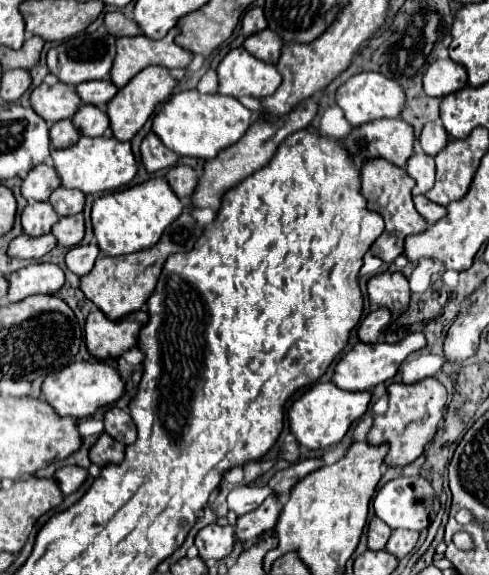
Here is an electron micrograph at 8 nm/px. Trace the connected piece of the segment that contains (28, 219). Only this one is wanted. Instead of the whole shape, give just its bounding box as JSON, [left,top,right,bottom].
[20,203,58,237]

